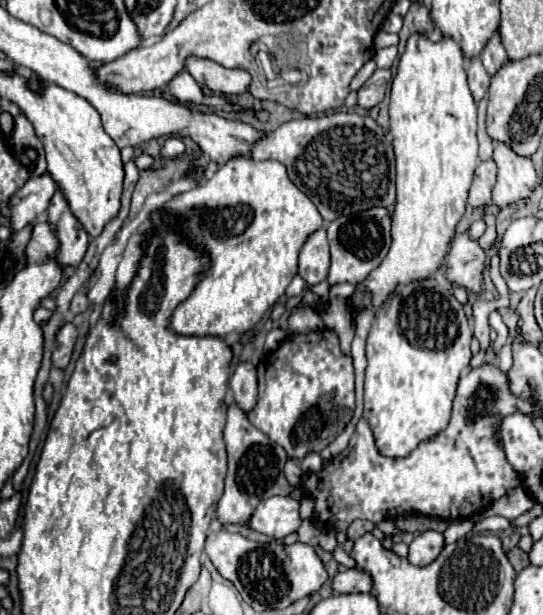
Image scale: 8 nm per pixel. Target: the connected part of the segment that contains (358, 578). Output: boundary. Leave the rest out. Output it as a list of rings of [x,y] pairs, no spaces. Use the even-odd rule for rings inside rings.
[[[350,568],[344,572],[338,572],[332,578],[332,594],[358,594],[358,592],[370,592],[370,576],[358,568]]]

